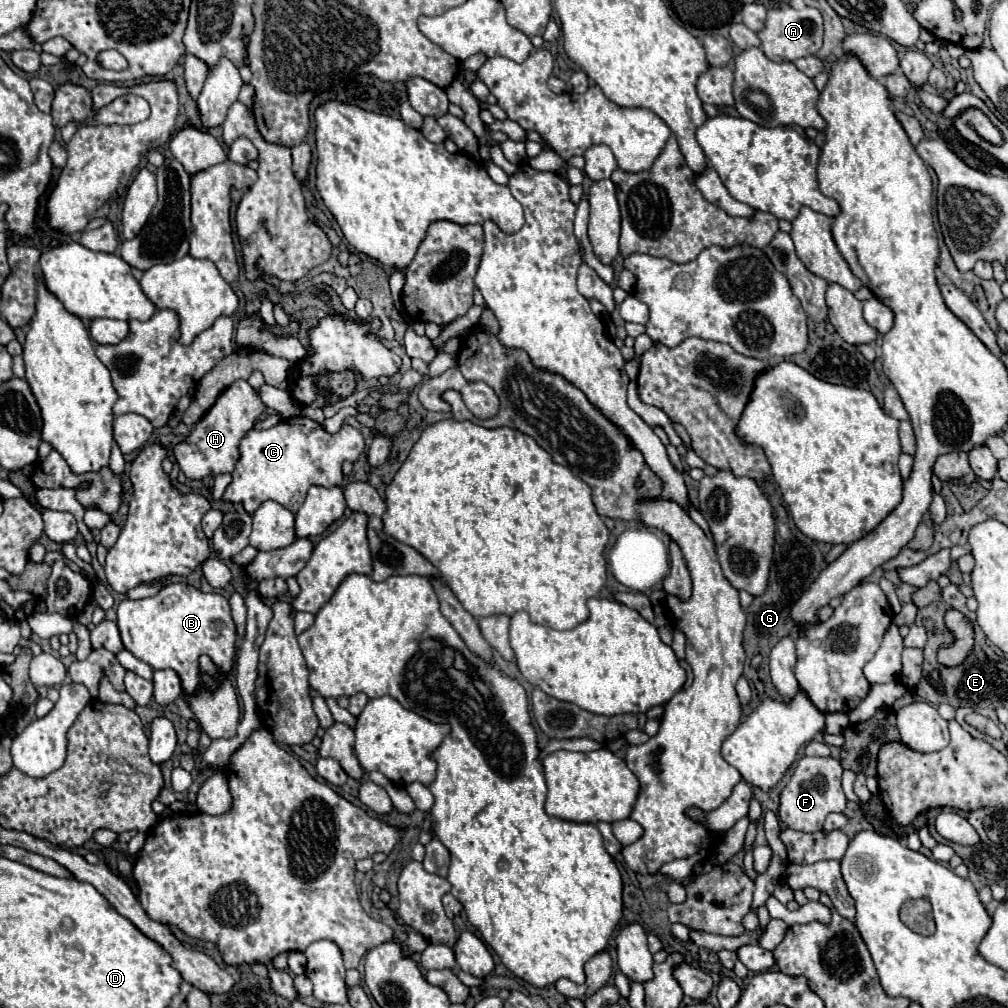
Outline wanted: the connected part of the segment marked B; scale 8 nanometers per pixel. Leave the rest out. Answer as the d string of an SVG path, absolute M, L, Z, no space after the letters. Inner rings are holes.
M172 583L168 587L162 587L154 597L148 597L148 599L138 599L138 601L124 599L119 604L116 613L116 625L120 629L124 647L132 655L136 655L140 661L148 663L152 669L176 671L182 681L184 691L198 691L198 687L206 691L216 691L220 685L220 679L226 677L234 667L236 641L238 641L236 623L232 621L228 599L218 593L202 593L200 589L194 589L186 583ZM200 655L208 655L214 661L214 665L218 667L218 677L204 677L204 673L200 673L200 665L198 665Z

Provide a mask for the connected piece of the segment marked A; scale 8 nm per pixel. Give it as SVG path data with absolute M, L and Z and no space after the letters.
M814 7L804 9L770 9L764 29L758 31L762 51L772 61L796 61L806 55L814 55L822 45L822 15Z

